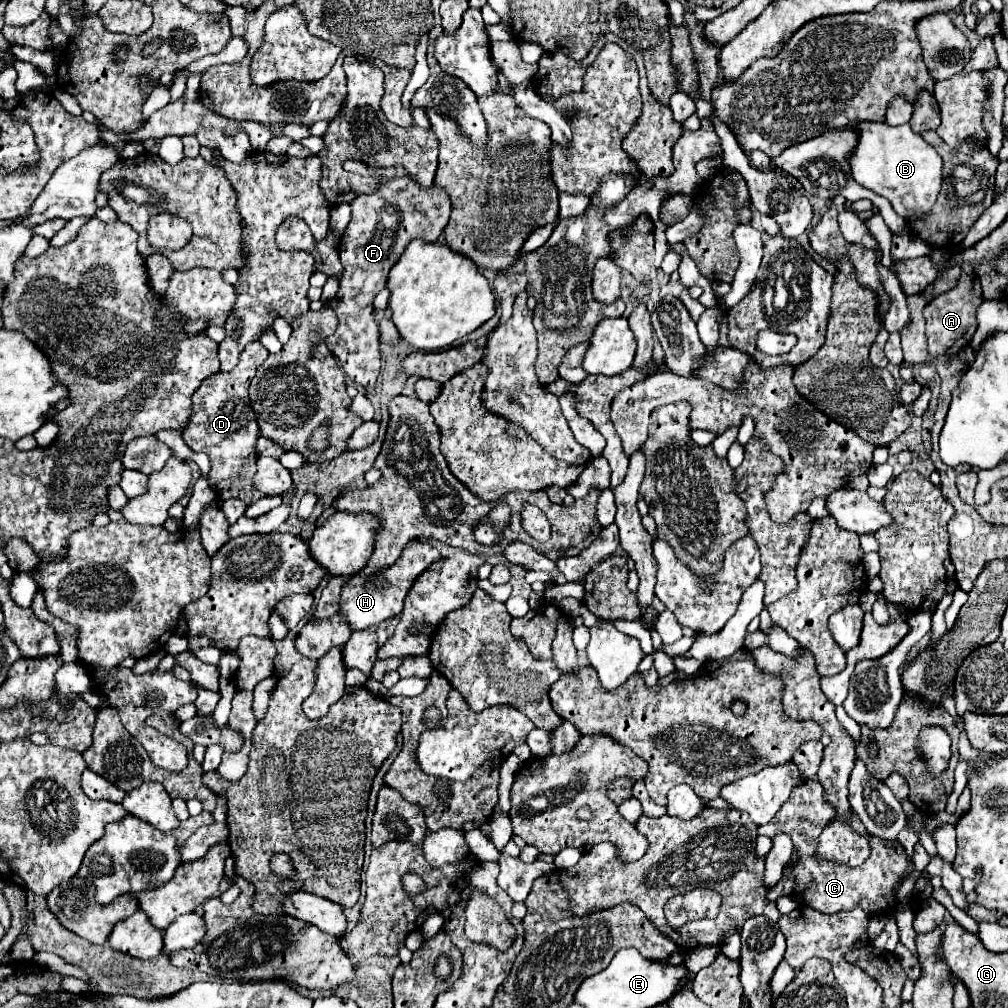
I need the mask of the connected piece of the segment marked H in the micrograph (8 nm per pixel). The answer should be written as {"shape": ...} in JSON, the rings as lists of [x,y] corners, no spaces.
{"shape":[[[409,540],[399,556],[399,560],[393,566],[389,566],[387,570],[383,568],[371,576],[347,578],[347,582],[341,590],[341,612],[347,616],[351,628],[365,630],[365,628],[375,626],[391,616],[399,616],[403,610],[403,600],[413,586],[413,580],[425,570],[427,564],[441,562],[441,560],[445,560],[445,558],[441,556],[441,552],[435,546],[421,542],[421,540]]]}

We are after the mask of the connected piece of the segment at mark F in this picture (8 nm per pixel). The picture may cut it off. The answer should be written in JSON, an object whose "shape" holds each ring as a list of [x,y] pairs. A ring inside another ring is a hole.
{"shape":[[[347,160],[345,170],[361,176],[377,176],[381,182],[373,194],[359,194],[351,202],[351,222],[339,244],[339,258],[343,264],[341,288],[337,296],[329,302],[329,306],[337,312],[339,326],[333,336],[325,338],[325,344],[339,360],[349,380],[365,388],[373,388],[381,366],[379,330],[373,316],[373,300],[379,290],[385,288],[391,266],[401,258],[403,250],[413,238],[437,242],[449,222],[451,202],[447,194],[443,194],[443,190],[439,190],[437,186],[421,190],[415,182],[407,178],[405,170],[397,166],[383,168],[381,172],[367,166],[365,162]]]}

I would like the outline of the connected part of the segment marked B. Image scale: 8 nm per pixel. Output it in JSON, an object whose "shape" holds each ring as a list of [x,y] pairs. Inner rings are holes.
{"shape":[[[859,122],[859,146],[851,156],[853,178],[879,196],[885,196],[903,218],[923,218],[920,210],[931,210],[941,190],[941,156],[909,124],[889,126],[887,122]]]}

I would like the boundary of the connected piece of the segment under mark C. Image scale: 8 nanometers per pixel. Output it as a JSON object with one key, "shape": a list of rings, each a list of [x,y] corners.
{"shape":[[[807,780],[807,782],[793,788],[789,800],[781,806],[781,810],[775,814],[775,818],[769,824],[761,826],[757,830],[757,834],[769,836],[769,838],[775,838],[777,834],[791,836],[793,850],[797,852],[797,858],[789,860],[787,868],[791,870],[791,874],[797,874],[795,890],[791,896],[799,906],[815,908],[823,914],[835,914],[841,910],[861,908],[869,918],[891,916],[895,912],[895,906],[897,906],[899,886],[915,870],[913,862],[907,858],[905,848],[899,842],[883,842],[883,840],[867,834],[863,822],[853,812],[847,818],[847,822],[849,822],[853,832],[863,834],[869,840],[869,848],[871,848],[869,858],[857,868],[849,868],[849,866],[839,864],[835,860],[823,860],[817,856],[819,834],[825,826],[829,826],[835,820],[839,820],[839,816],[835,812],[835,806],[829,800],[825,800],[823,786],[817,780]]]}

